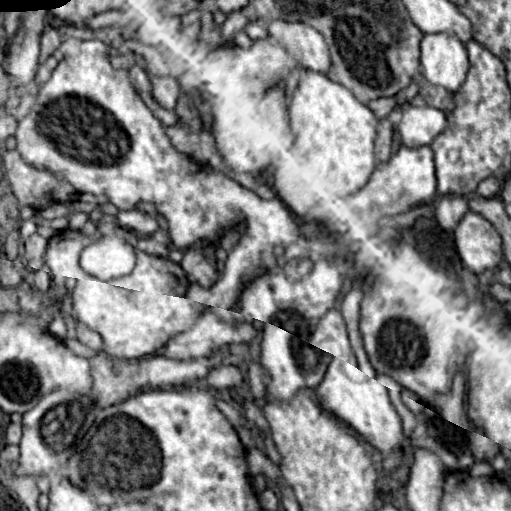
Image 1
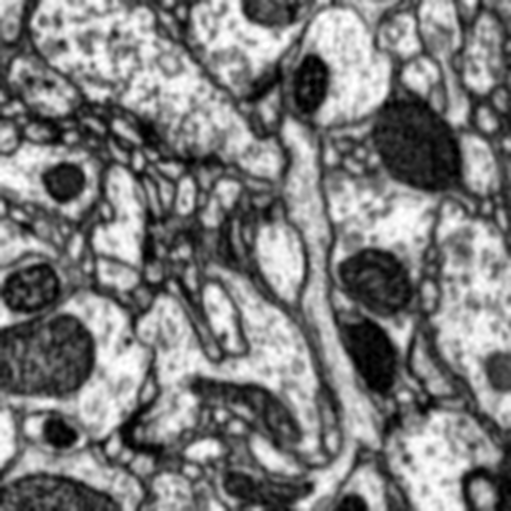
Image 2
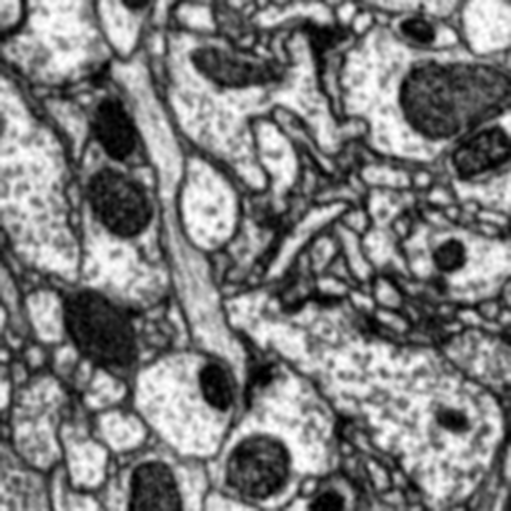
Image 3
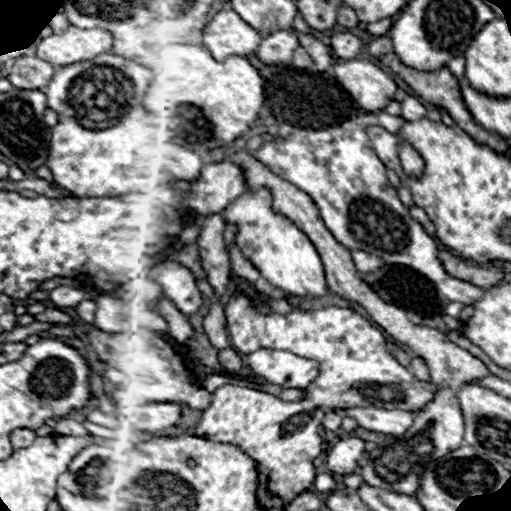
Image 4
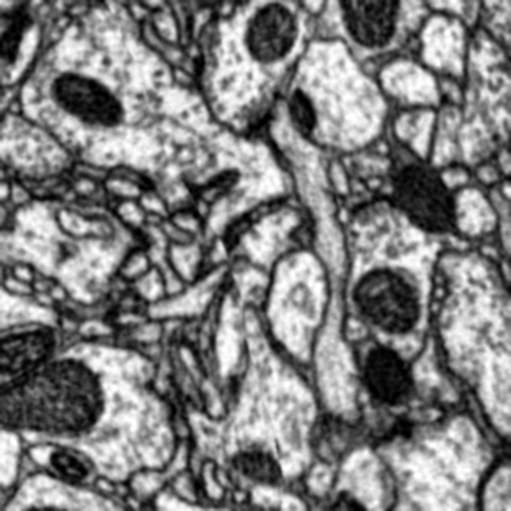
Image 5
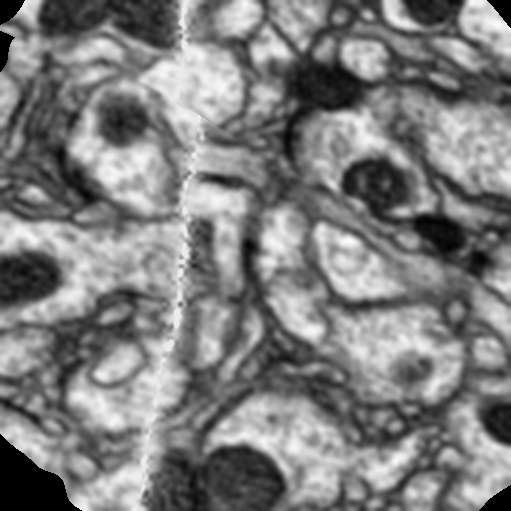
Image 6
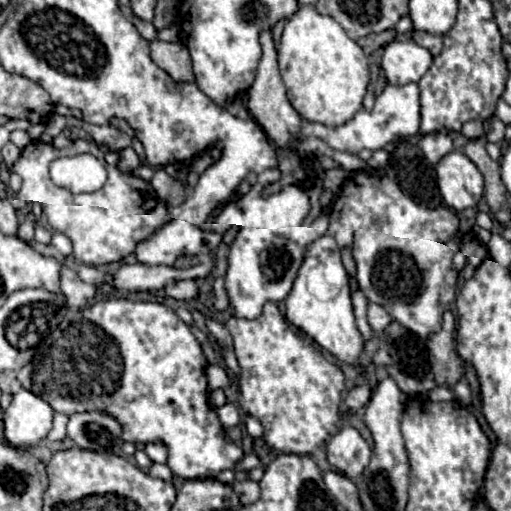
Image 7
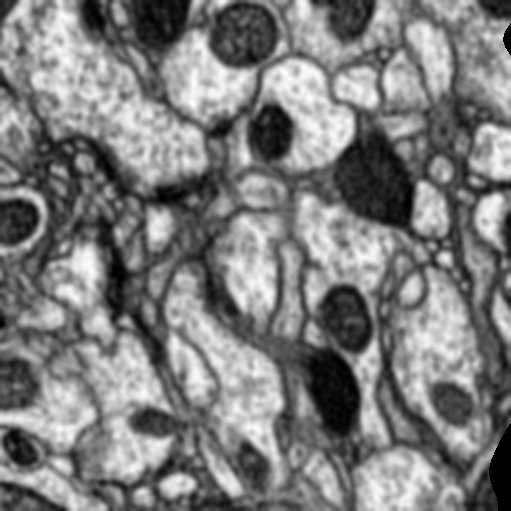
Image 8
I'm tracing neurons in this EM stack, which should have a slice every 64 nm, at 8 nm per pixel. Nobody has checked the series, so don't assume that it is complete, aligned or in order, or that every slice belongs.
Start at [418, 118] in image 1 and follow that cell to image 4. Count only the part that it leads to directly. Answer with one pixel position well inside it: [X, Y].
[228, 33]

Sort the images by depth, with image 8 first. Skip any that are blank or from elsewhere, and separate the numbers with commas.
8, 4, 2, 3, 5, 6, 7, 1

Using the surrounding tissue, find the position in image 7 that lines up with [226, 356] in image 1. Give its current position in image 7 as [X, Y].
[193, 267]

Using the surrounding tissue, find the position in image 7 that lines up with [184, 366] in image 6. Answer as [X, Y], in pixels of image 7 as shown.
[131, 241]

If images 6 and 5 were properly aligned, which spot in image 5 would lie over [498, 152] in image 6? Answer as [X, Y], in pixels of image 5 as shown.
[500, 357]

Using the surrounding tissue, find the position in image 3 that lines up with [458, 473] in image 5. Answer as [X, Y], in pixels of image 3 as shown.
[47, 30]

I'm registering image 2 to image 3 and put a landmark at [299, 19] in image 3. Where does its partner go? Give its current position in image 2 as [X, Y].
[172, 444]

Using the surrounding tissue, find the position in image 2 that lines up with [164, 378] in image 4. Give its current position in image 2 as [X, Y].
[133, 249]

